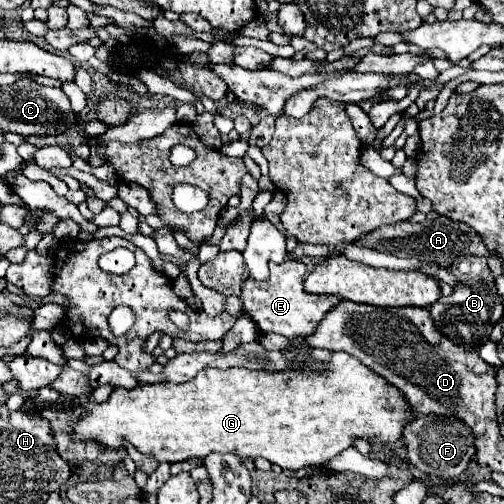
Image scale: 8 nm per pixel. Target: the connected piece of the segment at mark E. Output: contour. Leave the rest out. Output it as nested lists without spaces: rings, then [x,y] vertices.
[[[287,260],[283,264],[271,266],[271,274],[265,282],[257,282],[247,278],[241,286],[241,302],[243,310],[257,322],[261,332],[275,332],[287,338],[305,336],[315,332],[319,320],[339,302],[337,296],[331,294],[309,294],[303,290],[303,272],[307,272],[305,264],[299,260]]]

